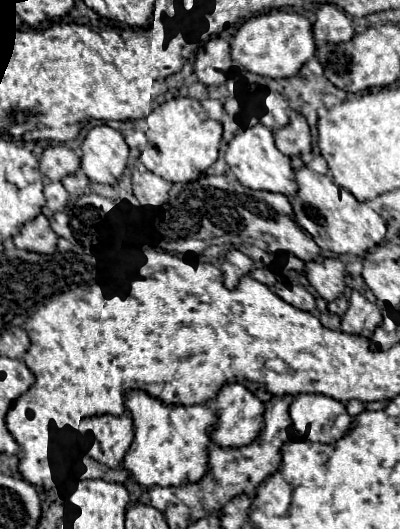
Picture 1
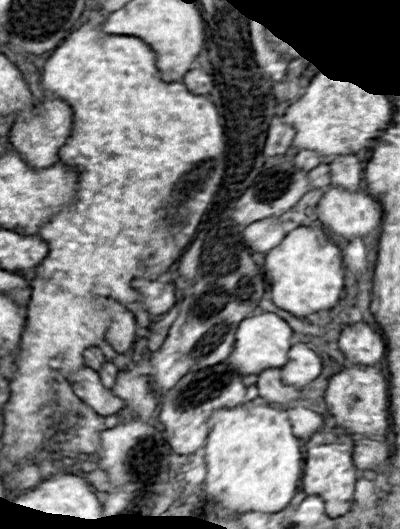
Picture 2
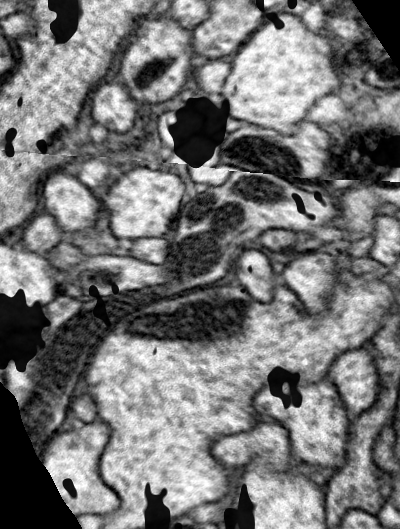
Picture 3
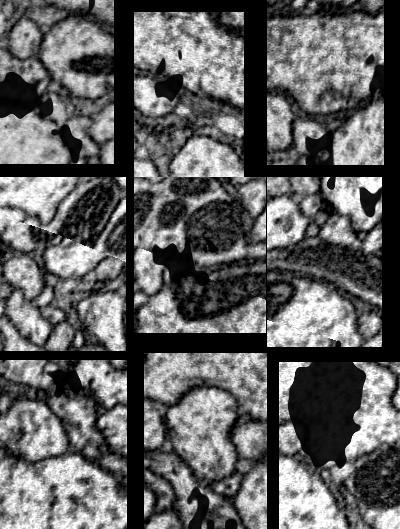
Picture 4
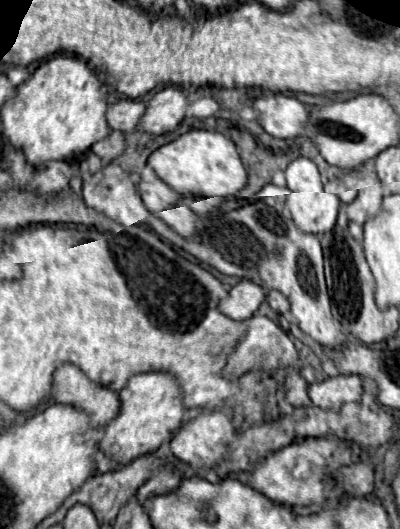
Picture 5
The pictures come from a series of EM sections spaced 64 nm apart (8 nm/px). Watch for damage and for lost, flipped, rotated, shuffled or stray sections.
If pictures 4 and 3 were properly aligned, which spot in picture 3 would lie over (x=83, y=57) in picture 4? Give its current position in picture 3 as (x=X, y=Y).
(x=157, y=58)

